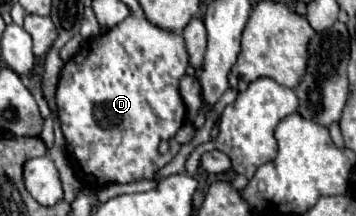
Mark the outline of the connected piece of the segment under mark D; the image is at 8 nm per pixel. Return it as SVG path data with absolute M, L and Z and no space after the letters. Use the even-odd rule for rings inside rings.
M128 16L106 34L92 38L76 58L64 64L56 90L56 104L62 134L66 136L68 158L84 184L90 188L102 188L108 184L152 180L156 172L178 154L180 144L174 136L186 118L186 106L178 92L178 82L186 74L186 66L188 52L182 34L162 30L138 16ZM162 140L170 142L166 154L158 150Z

